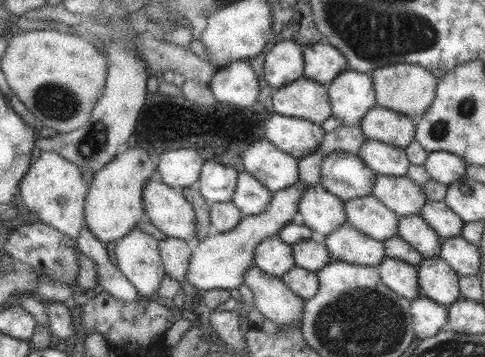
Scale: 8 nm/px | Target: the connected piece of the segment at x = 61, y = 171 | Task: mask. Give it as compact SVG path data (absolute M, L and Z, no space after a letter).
M53 151L39 152L39 157L32 162L18 186L23 211L35 213L39 222L76 242L79 230L84 225L83 206L88 188L79 167Z

